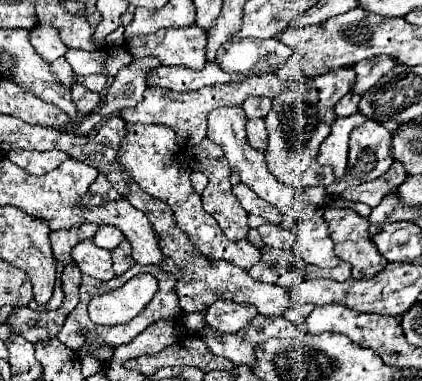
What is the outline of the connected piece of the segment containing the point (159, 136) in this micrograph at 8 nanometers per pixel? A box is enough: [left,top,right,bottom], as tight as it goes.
[117,124,261,270]

